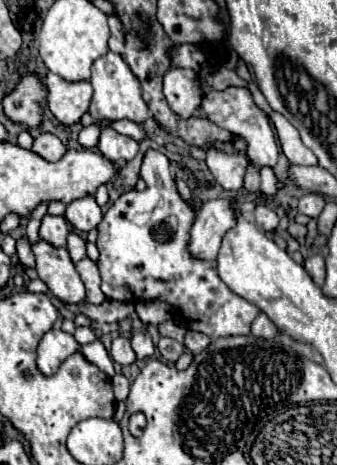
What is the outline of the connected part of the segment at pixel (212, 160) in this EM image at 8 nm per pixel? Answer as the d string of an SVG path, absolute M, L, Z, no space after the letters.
M236 137L234 147L238 149L238 153L234 153L234 155L220 153L216 149L208 149L206 165L212 173L212 177L216 179L216 183L220 183L226 191L236 193L242 189L244 171L248 165L248 155L246 155L246 141L244 139Z

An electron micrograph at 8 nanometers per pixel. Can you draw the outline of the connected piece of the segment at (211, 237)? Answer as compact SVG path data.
M238 193L236 197L212 199L198 209L198 219L190 231L188 245L194 257L216 259L224 233L232 229L242 215L238 209L238 203L242 201L246 201L246 195Z

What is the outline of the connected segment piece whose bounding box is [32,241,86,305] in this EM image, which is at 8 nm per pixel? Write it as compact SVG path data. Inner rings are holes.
M46 241L32 245L32 251L36 255L38 277L46 283L50 293L62 303L84 303L86 291L68 251L64 247L56 249Z

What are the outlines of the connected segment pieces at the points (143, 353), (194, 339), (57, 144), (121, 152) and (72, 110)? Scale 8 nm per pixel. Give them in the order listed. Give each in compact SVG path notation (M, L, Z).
M138 331L132 335L132 349L138 355L138 359L146 359L154 355L154 343L152 337L146 331Z
M188 331L186 333L186 339L184 339L184 345L190 349L190 353L198 355L202 353L208 345L212 343L212 339L208 335L202 335L202 333L194 333L194 331Z
M40 133L34 139L32 151L38 153L40 157L44 157L46 161L58 161L66 153L66 147L62 145L62 141L56 135L52 135L52 133Z
M104 127L100 133L100 139L98 139L98 149L110 161L124 163L124 161L134 159L134 155L138 153L138 143L130 137L116 133L112 127Z
M48 71L48 107L52 115L66 127L80 123L82 115L88 113L88 105L92 101L92 85L90 81L64 81Z

